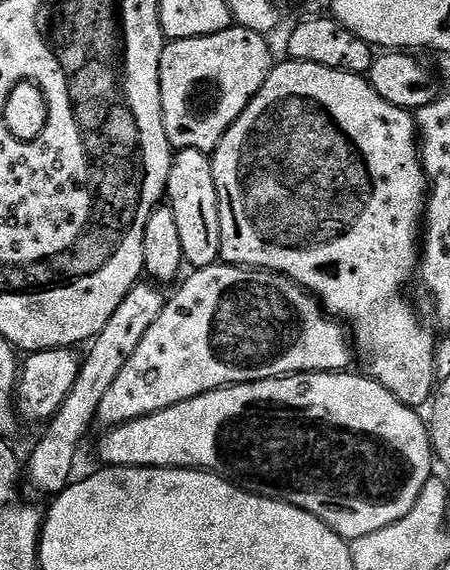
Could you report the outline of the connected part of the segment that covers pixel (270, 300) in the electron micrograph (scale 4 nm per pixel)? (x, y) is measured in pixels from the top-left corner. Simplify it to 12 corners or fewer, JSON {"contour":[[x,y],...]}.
{"contour":[[216,263],[170,294],[97,418],[352,368],[284,273]]}

